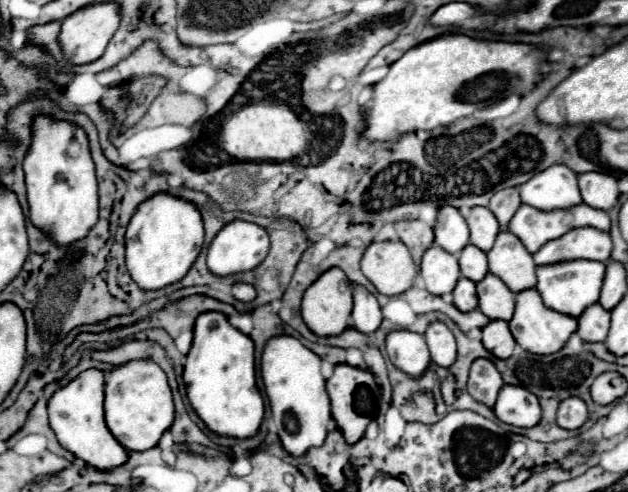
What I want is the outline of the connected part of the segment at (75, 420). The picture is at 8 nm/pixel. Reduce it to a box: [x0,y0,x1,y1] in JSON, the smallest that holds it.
[47,368,127,470]

